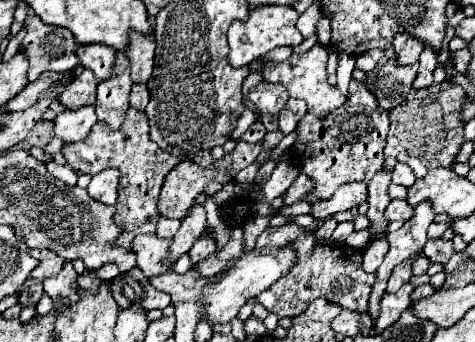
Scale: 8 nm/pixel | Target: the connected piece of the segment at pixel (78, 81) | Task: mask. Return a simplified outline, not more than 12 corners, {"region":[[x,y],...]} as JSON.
{"region":[[83,70],[65,86],[59,102],[81,108],[95,102],[97,78]]}

